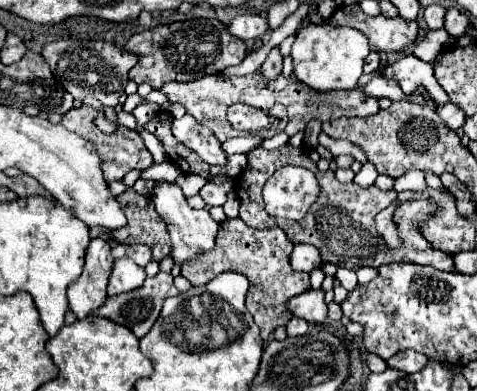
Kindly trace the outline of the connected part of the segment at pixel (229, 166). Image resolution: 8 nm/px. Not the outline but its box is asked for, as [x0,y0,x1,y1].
[208,154,247,181]

